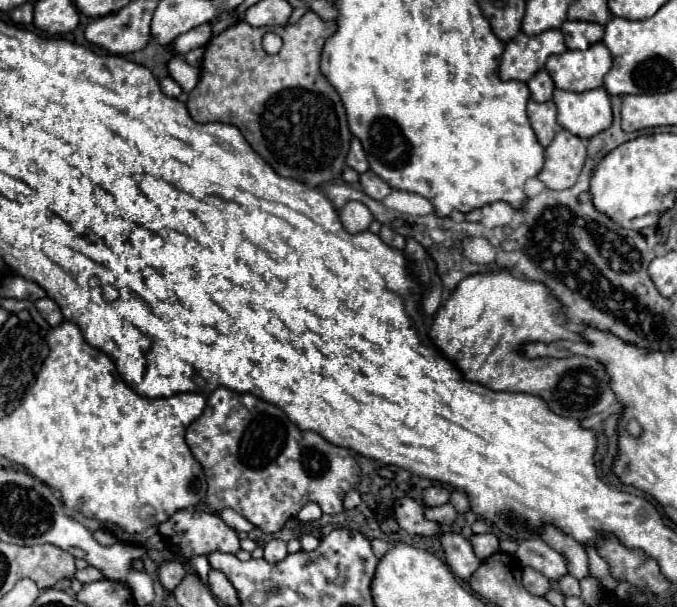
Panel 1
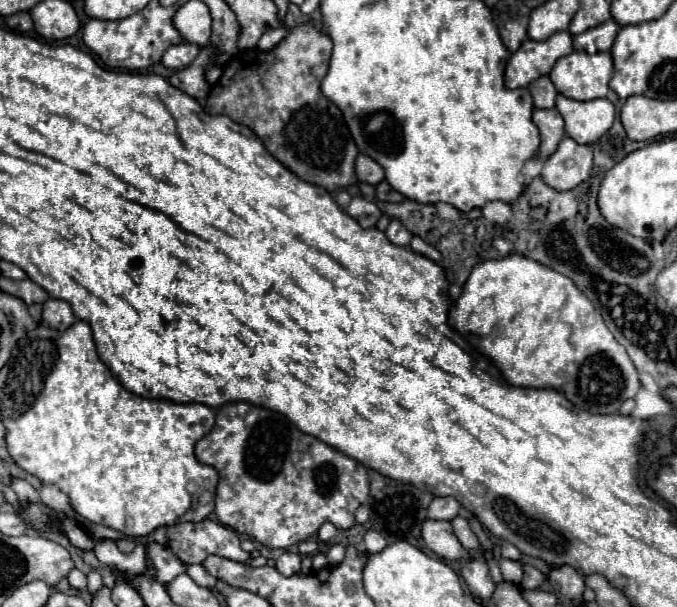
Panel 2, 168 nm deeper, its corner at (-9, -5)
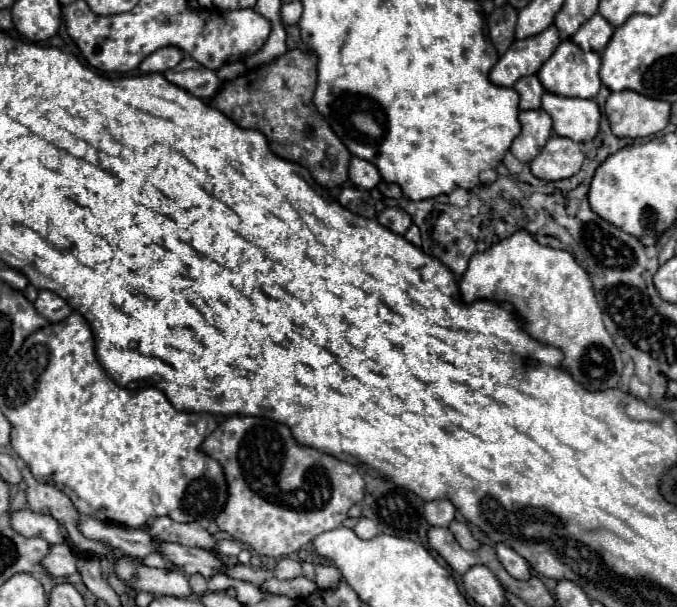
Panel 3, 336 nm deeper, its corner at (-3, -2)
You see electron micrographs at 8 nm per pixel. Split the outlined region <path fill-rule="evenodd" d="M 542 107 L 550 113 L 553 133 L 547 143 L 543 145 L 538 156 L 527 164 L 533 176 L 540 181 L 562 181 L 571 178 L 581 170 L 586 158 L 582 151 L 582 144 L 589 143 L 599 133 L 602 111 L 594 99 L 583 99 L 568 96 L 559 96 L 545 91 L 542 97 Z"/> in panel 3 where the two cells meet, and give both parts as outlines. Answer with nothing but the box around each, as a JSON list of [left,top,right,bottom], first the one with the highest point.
[[542,91,602,144],[527,135,586,181]]

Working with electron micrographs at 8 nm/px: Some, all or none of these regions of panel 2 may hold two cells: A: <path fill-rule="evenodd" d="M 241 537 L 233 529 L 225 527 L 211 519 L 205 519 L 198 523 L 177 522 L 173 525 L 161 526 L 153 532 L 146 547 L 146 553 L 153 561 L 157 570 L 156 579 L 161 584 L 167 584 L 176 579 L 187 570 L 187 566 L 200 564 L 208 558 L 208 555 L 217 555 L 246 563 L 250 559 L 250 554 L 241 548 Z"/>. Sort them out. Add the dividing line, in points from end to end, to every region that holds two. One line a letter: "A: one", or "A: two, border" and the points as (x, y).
A: two, border (150, 539), (164, 544), (186, 566)

